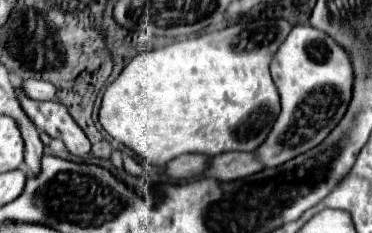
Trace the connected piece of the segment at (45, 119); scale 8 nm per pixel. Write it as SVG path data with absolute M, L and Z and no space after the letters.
M22 88L16 90L18 102L28 114L28 118L44 130L50 138L60 138L74 156L86 156L90 152L90 142L82 128L74 122L68 108L60 102L38 102L24 94Z

